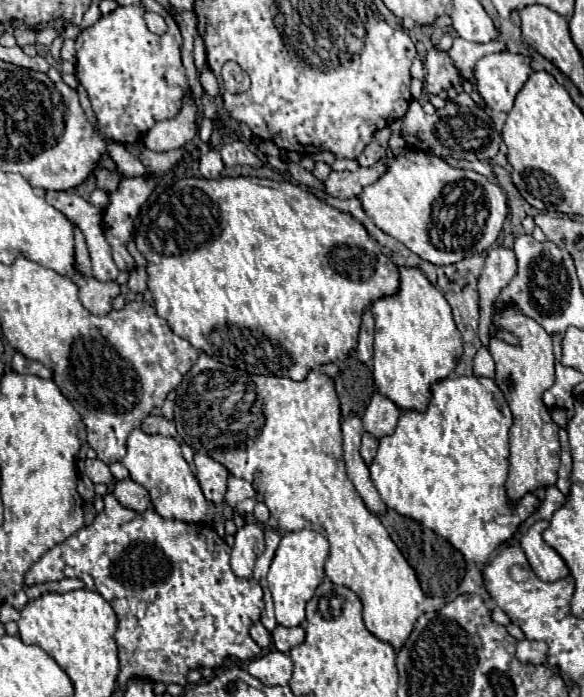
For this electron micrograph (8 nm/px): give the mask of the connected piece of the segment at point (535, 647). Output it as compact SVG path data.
M518 641L516 647L516 659L520 663L532 663L532 665L540 665L546 663L546 653L548 653L548 645L542 641Z

